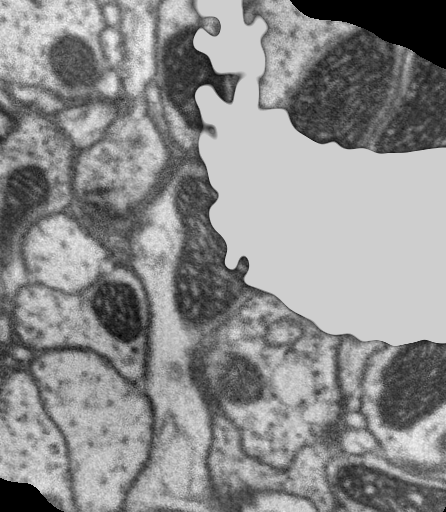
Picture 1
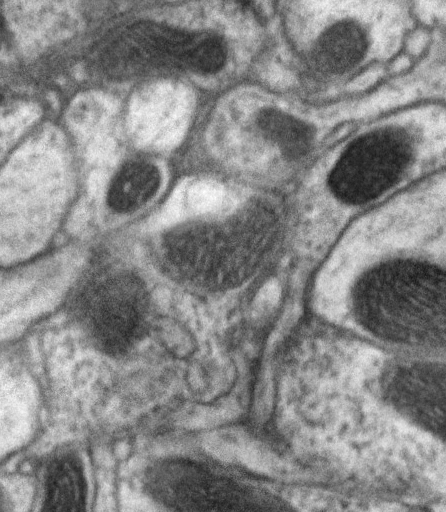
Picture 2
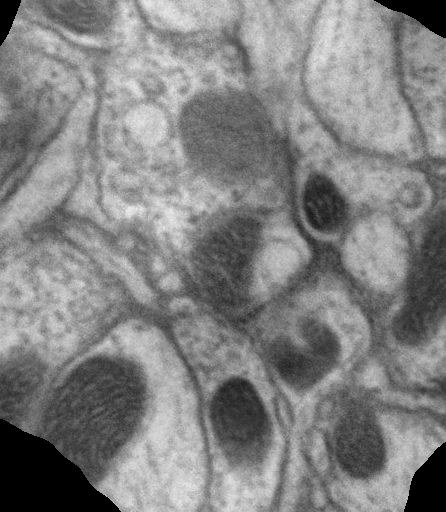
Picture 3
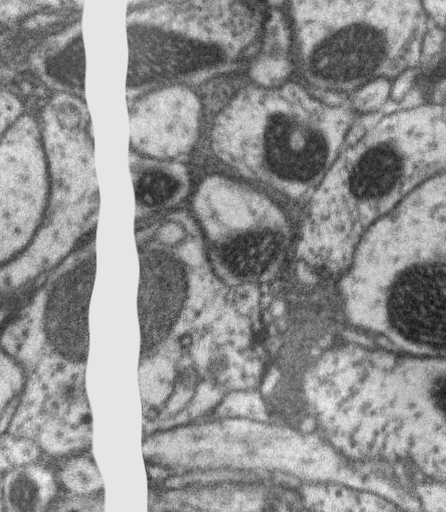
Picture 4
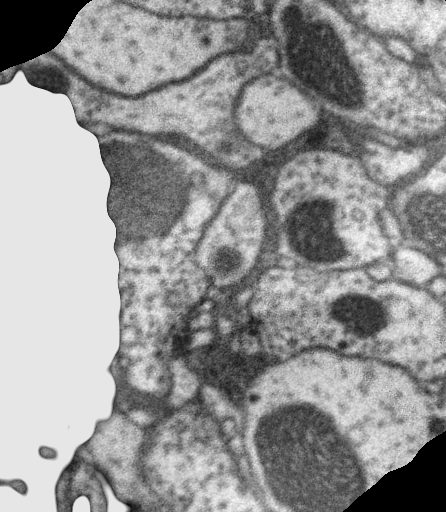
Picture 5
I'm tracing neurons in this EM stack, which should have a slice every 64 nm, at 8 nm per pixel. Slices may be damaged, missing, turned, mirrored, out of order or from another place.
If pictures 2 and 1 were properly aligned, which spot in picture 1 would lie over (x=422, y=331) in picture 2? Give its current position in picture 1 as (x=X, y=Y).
(x=369, y=101)

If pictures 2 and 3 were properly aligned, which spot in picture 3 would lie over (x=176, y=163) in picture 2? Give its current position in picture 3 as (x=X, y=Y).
(x=327, y=254)

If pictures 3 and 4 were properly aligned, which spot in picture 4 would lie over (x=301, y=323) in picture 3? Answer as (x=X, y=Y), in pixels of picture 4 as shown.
(x=280, y=154)

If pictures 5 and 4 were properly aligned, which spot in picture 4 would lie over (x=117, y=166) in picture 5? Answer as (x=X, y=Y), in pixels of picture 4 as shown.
(x=68, y=291)

